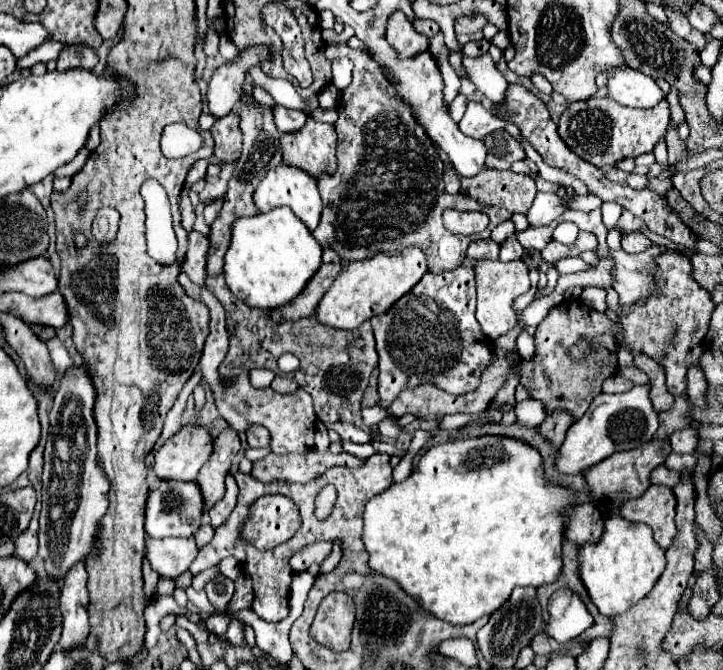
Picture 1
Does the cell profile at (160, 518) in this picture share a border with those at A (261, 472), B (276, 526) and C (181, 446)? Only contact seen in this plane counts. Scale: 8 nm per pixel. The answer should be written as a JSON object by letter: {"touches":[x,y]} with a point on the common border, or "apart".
{"A":"apart","B":"apart","C":{"touches":[179,480]}}

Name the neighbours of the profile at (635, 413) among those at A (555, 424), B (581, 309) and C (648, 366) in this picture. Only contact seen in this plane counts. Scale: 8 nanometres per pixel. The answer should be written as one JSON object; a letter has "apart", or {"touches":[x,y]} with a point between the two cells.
{"A":{"touches":[565,434]},"B":{"touches":[587,407]},"C":{"touches":[651,400]}}

